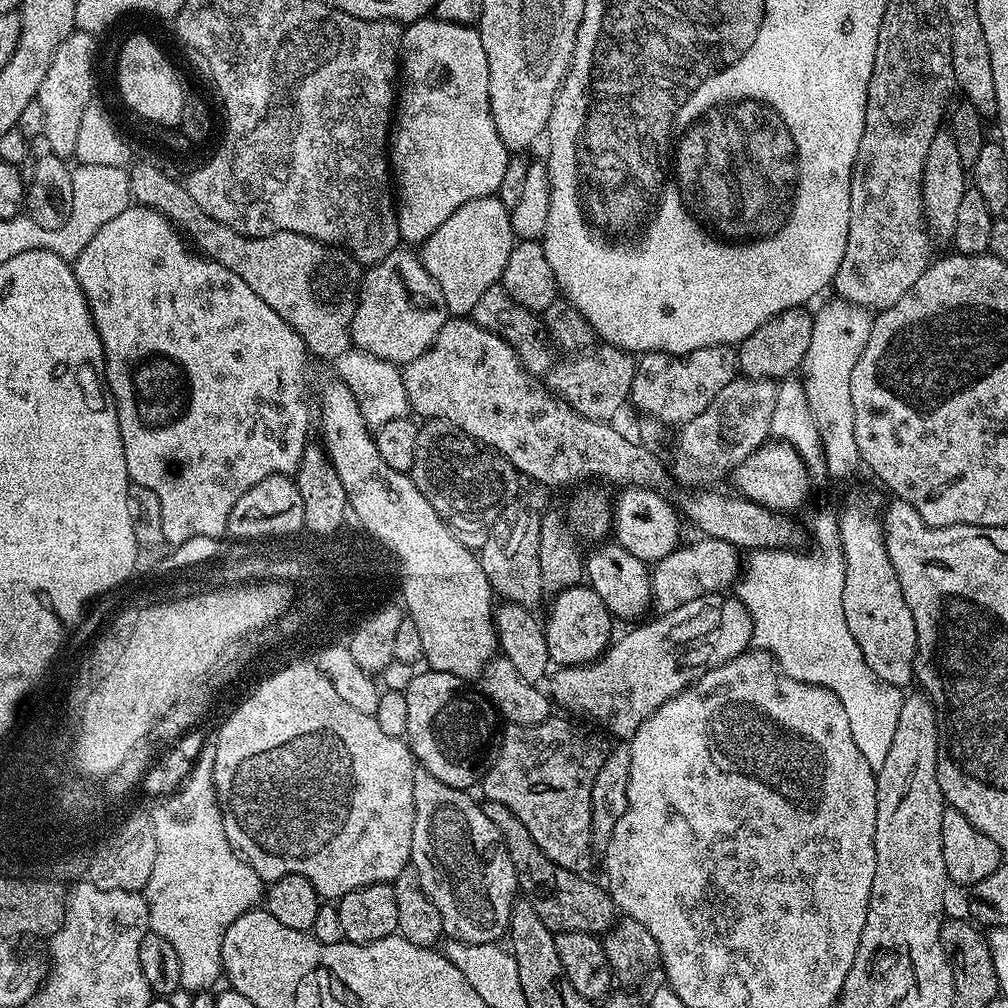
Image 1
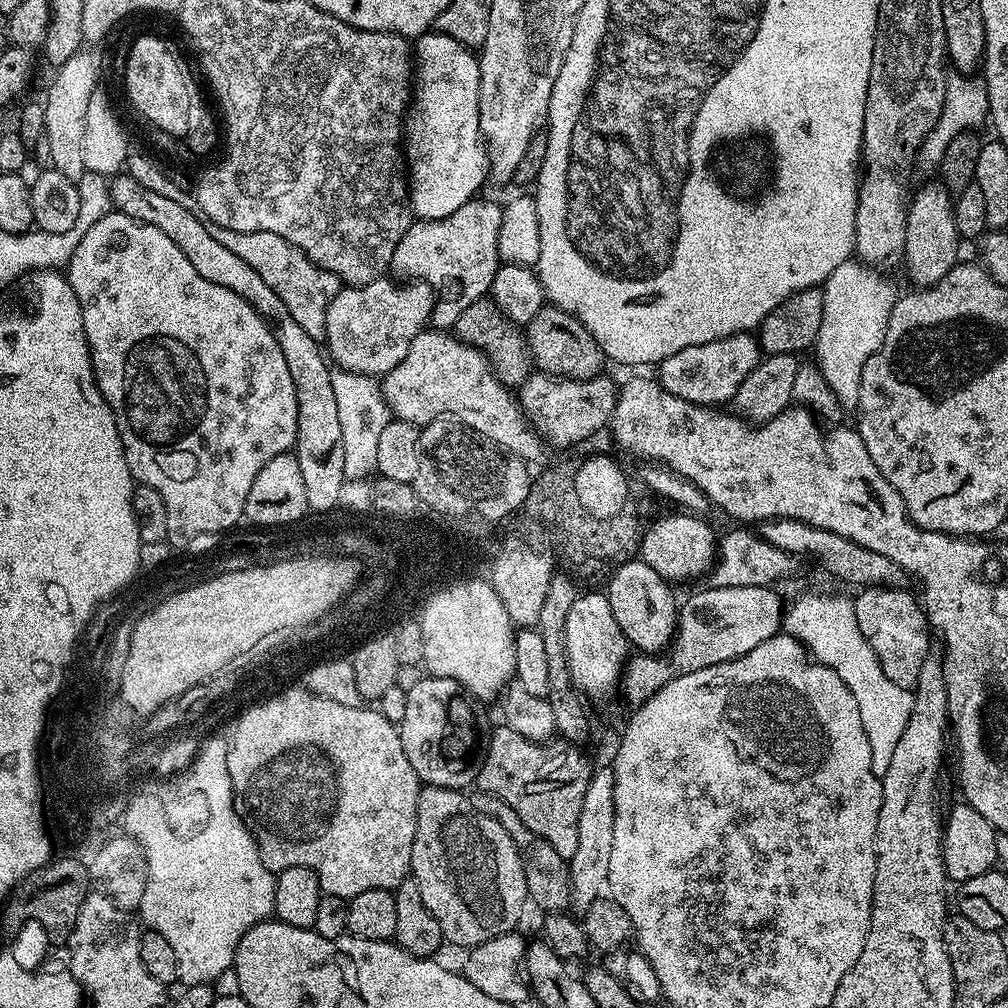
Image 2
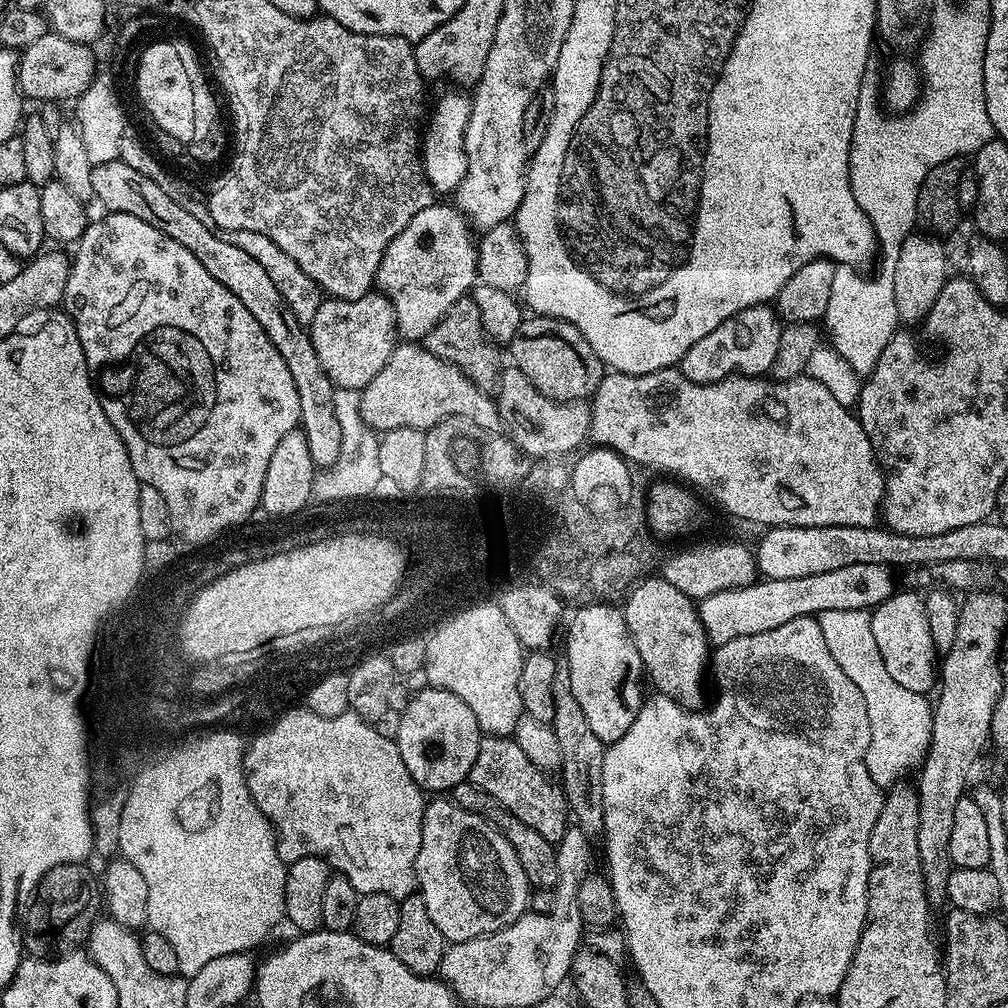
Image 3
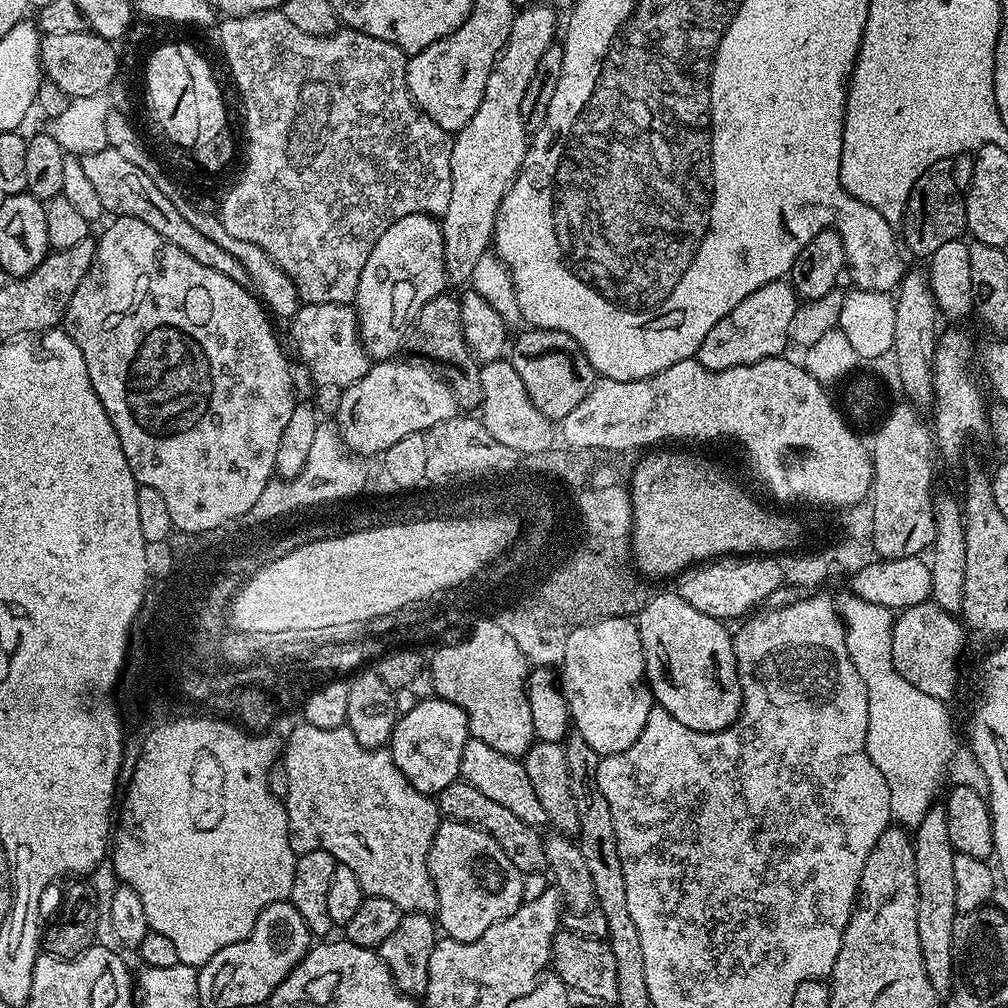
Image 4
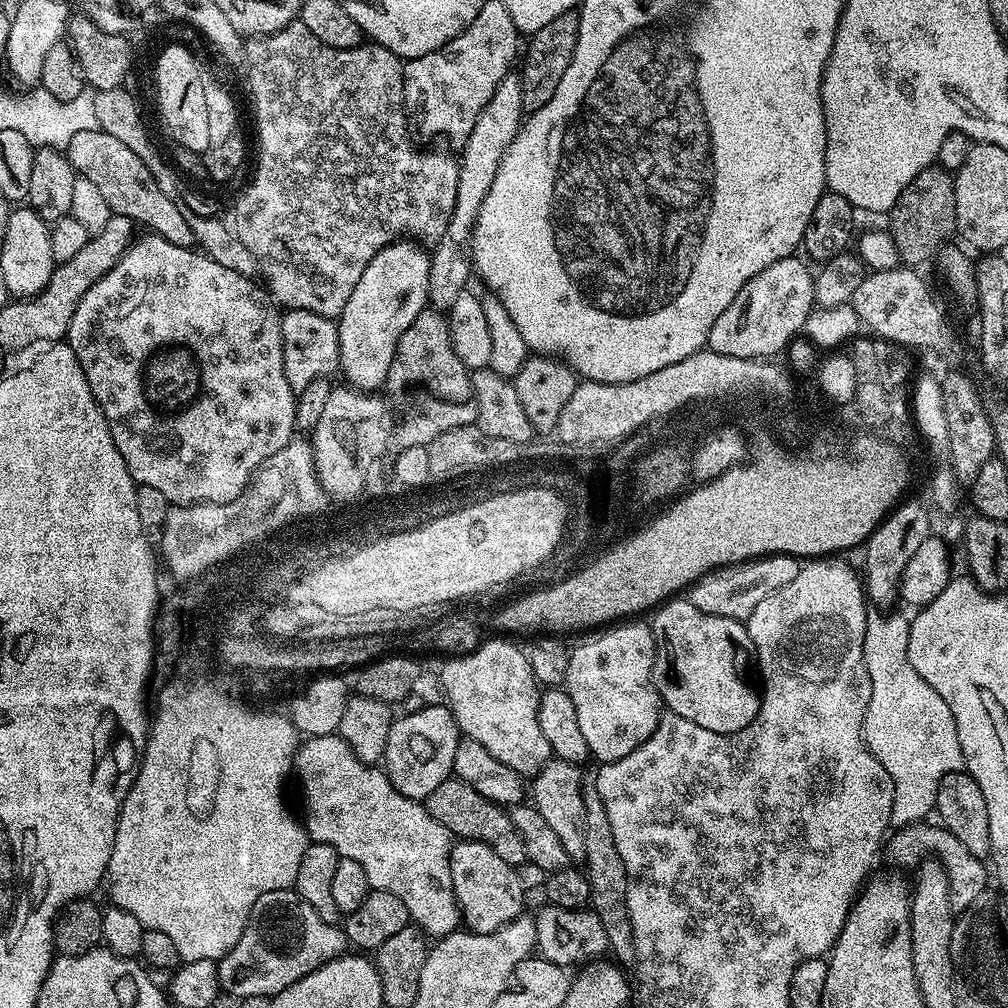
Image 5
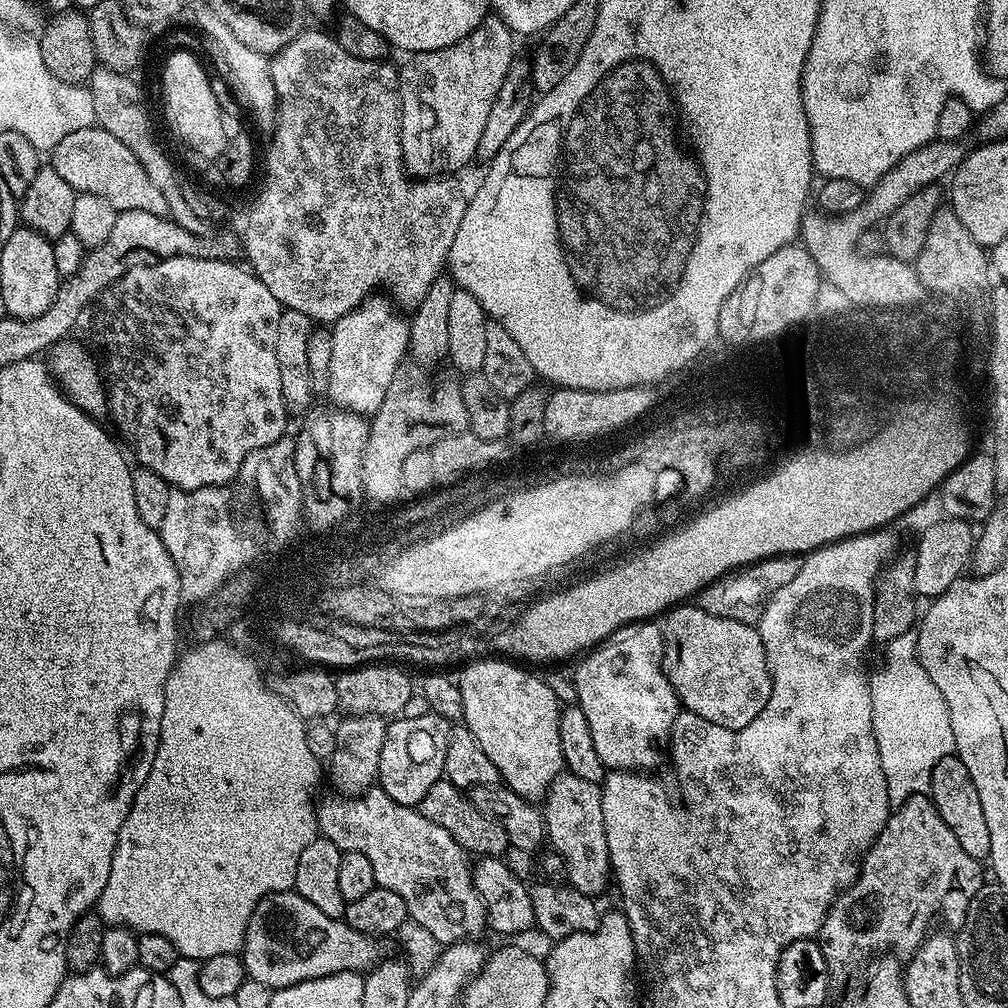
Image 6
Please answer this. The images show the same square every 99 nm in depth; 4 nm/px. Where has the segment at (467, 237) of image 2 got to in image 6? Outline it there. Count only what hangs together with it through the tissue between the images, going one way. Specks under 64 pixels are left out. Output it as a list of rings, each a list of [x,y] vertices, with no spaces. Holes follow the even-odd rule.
[[[376,299],[365,300],[350,310],[350,314],[338,318],[330,328],[332,345],[327,399],[332,399],[329,401],[335,407],[356,412],[365,418],[371,417],[378,406],[382,406],[386,389],[396,377],[396,371],[405,363],[408,352],[409,321],[403,316],[405,313],[388,300]]]

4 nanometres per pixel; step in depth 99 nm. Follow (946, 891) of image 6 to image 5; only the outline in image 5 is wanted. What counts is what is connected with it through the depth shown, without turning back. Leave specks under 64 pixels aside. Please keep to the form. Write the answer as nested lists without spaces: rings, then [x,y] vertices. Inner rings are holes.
[[[936,822],[928,823],[907,824],[905,828],[895,829],[887,841],[886,852],[904,864],[914,863],[913,865],[915,865],[925,858],[935,858],[941,861],[944,873],[948,875],[948,889],[953,909],[966,909],[974,902],[974,898],[978,898],[989,887],[989,869],[987,872],[984,869],[985,861],[974,858],[974,854],[970,854],[970,850],[966,850],[966,846],[962,846],[962,842],[958,842],[958,838],[954,838],[954,834],[950,834],[950,830],[946,830]]]

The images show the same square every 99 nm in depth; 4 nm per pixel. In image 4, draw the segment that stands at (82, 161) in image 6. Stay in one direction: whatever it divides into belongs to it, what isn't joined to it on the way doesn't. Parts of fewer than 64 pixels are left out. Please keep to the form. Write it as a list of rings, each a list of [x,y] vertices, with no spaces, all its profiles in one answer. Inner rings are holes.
[[[109,147],[97,152],[83,153],[82,170],[86,170],[86,178],[90,178],[90,183],[94,186],[94,191],[98,194],[105,213],[111,214],[113,217],[133,216],[138,218],[138,222],[146,222],[146,226],[158,230],[158,234],[162,234],[162,238],[166,242],[170,242],[174,246],[178,246],[178,250],[190,254],[190,258],[194,258],[194,262],[202,262],[202,266],[210,266],[214,270],[218,270],[218,274],[226,274],[226,278],[247,285],[249,279],[242,262],[238,262],[238,258],[234,258],[234,254],[226,254],[226,250],[222,250],[222,246],[218,246],[216,242],[206,238],[206,234],[202,234],[202,230],[190,226],[190,222],[186,222],[186,218],[178,210],[176,200],[162,194],[162,190],[158,190],[158,186],[154,186],[154,178],[150,178],[150,174],[146,174],[143,166],[135,168],[134,165],[132,160],[122,158],[122,154],[118,154],[118,150]]]

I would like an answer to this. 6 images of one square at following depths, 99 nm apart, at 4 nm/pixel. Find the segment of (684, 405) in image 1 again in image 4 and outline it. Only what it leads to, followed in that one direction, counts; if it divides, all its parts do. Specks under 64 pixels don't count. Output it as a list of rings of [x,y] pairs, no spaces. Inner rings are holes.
[[[787,279],[775,280],[742,298],[738,306],[722,322],[702,338],[694,359],[698,361],[707,372],[721,372],[734,366],[753,364],[771,356],[781,355],[783,349],[790,344],[790,335],[794,316],[798,307],[796,291],[792,289]]]

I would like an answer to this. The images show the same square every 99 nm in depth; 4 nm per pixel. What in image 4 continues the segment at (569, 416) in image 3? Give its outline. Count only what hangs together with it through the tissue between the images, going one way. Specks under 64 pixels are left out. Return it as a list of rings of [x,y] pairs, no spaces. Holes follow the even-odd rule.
[[[501,358],[480,364],[480,412],[478,419],[490,430],[496,441],[510,446],[510,450],[519,452],[521,456],[537,455],[547,452],[553,447],[553,421],[544,417],[542,412],[530,402],[530,394],[526,394],[526,386],[522,386],[522,378],[518,378],[518,370],[514,370],[511,359]]]

